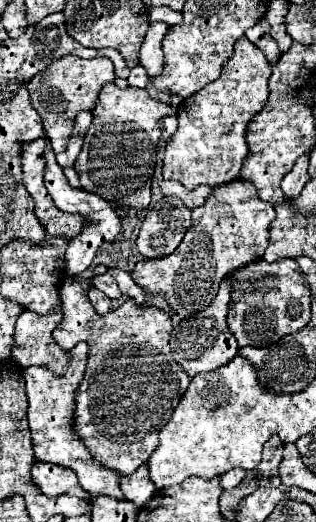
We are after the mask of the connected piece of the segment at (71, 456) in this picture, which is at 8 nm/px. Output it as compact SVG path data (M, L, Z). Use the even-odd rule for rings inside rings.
M78 343L74 349L70 349L70 363L68 363L68 371L64 375L56 375L52 373L48 367L26 367L22 371L22 377L26 381L26 393L28 393L28 423L30 423L30 431L32 431L32 441L34 441L34 455L38 461L48 461L54 465L62 465L68 469L74 469L80 485L92 495L108 495L114 499L124 499L122 491L118 489L118 477L112 469L106 469L102 465L98 465L88 449L82 445L82 439L78 435L74 435L74 429L70 427L72 415L74 415L74 393L76 393L76 385L82 381L82 373L86 369L86 357L88 357L88 345L86 343Z

